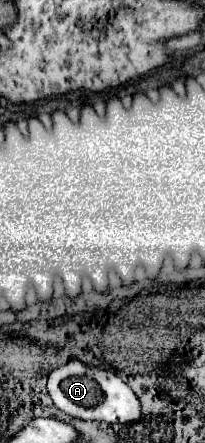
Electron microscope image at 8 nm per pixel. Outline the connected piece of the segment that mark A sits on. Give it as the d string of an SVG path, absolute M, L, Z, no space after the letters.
M71 360L69 364L53 370L47 382L49 396L53 404L63 410L65 414L79 418L79 420L97 420L107 424L127 424L141 418L141 402L115 372L91 368L81 364L79 360Z

